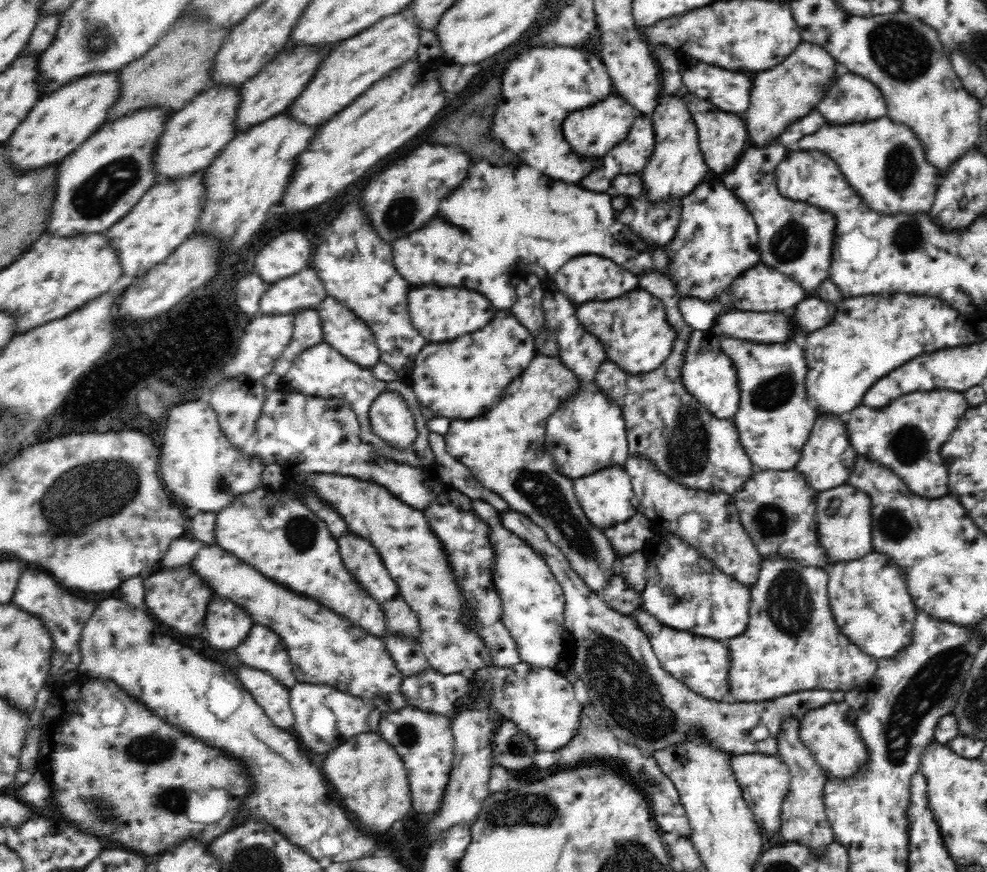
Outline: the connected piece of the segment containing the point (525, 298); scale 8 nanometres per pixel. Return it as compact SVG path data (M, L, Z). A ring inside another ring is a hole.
M528 274L516 285L516 301L511 306L511 311L518 317L528 330L536 336L541 326L545 324L543 317L542 282L536 274Z

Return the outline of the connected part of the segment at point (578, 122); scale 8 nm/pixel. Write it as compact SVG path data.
M610 96L608 100L592 106L592 108L582 109L570 113L564 119L561 126L561 133L564 135L565 141L572 148L572 156L578 159L590 158L590 160L600 160L604 158L604 154L608 154L608 150L612 150L612 146L616 146L618 142L622 142L634 122L636 114L634 108L624 102L622 98L614 98Z

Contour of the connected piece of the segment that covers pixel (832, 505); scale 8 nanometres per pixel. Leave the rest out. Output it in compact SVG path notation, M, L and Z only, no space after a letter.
M846 482L820 491L817 497L817 526L819 527L820 542L831 559L831 564L836 562L860 559L873 551L873 517L872 499L860 490L859 487Z

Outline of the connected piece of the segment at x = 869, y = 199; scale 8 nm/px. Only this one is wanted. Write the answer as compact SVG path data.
M887 115L856 124L826 122L818 132L800 138L795 147L826 154L840 166L864 201L880 213L931 210L941 180L940 170L928 161L924 143L911 126L897 123Z

